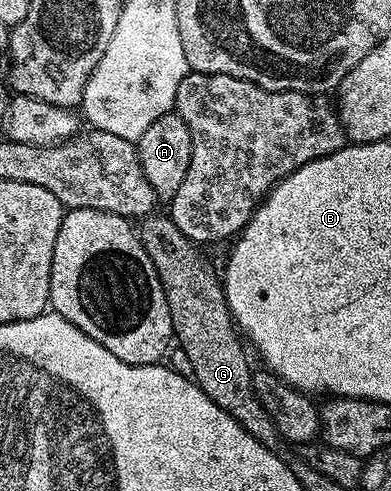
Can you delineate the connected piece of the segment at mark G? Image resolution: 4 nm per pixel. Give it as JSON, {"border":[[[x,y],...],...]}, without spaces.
{"border":[[[158,214],[146,217],[138,232],[158,271],[163,294],[170,308],[173,336],[190,363],[193,380],[212,402],[222,407],[263,446],[279,450],[281,435],[253,389],[254,371],[239,344],[241,338],[225,302],[223,284],[217,270],[215,273],[211,263],[198,251],[199,246],[178,230],[171,216]]]}

